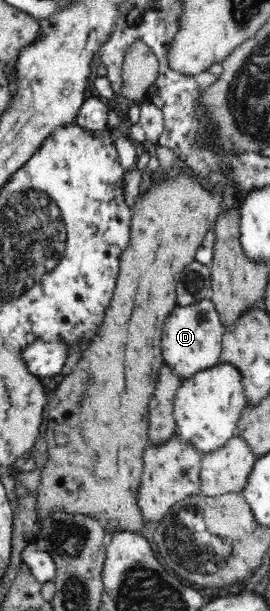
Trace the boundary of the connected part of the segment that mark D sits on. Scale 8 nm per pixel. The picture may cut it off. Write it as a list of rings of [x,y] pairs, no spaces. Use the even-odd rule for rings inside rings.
[[[210,299],[185,306],[177,305],[169,314],[161,337],[162,358],[182,380],[220,362],[222,336],[226,327]]]

